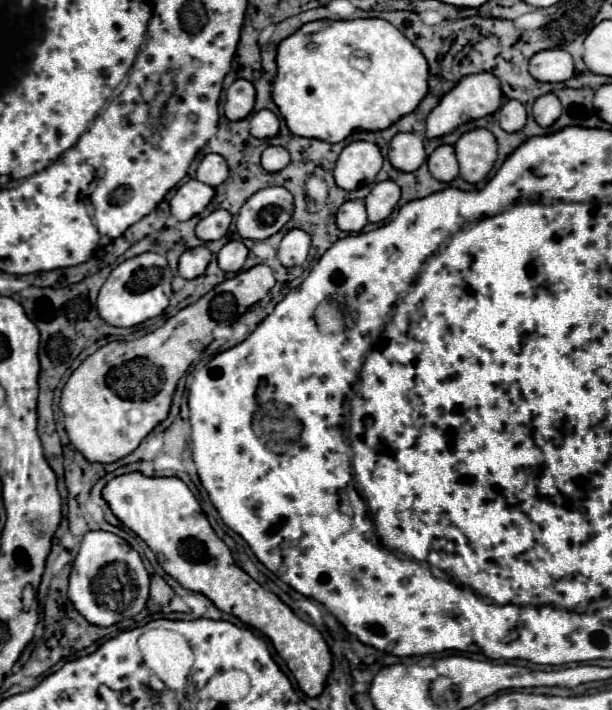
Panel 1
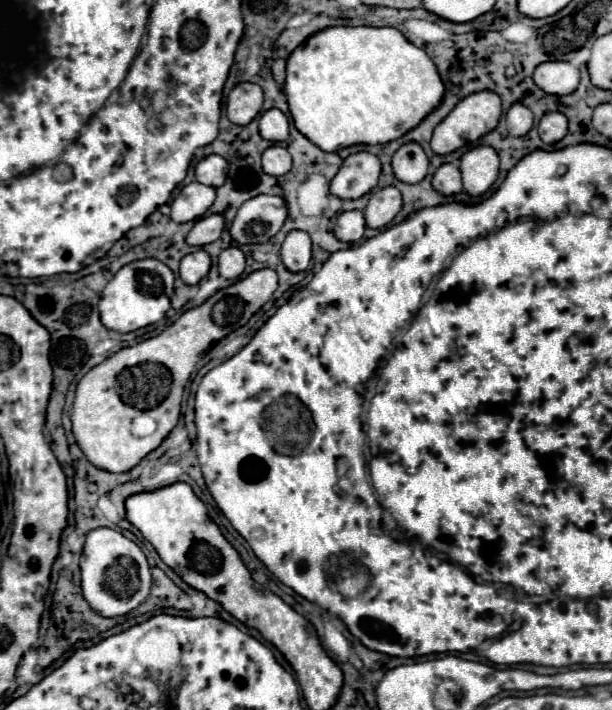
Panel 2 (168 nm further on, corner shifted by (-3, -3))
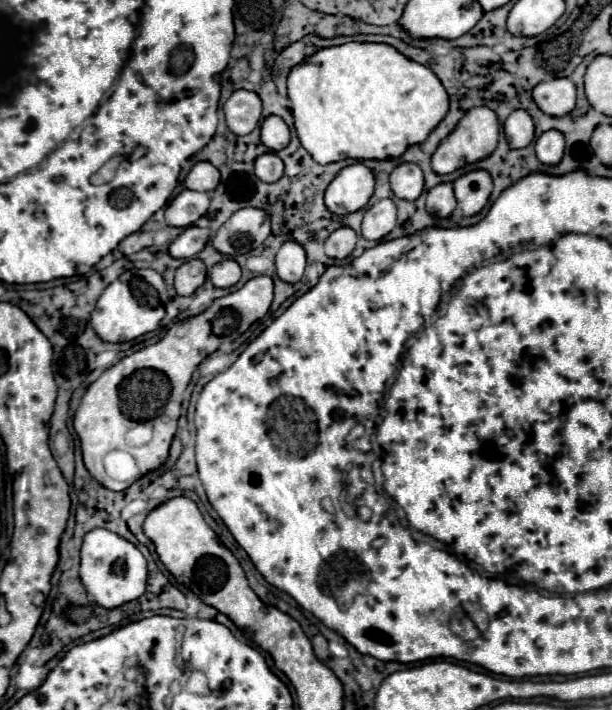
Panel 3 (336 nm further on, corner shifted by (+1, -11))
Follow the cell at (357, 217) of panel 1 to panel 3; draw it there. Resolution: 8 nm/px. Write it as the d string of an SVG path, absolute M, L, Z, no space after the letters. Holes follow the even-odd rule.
M343 226L325 240L325 254L333 260L345 260L353 252L355 242L357 242L357 234L351 228Z

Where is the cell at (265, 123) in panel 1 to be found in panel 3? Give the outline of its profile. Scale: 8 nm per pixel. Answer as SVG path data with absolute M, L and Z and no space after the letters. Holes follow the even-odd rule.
M269 116L269 118L263 120L263 124L261 124L261 142L269 150L279 152L281 148L285 148L289 144L289 140L291 140L289 128L279 116Z

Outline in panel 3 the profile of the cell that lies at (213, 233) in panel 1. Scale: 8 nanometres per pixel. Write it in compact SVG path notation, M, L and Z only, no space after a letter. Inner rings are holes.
M189 226L171 242L169 254L173 258L189 260L195 254L199 254L207 242L209 242L209 230L197 228L197 226Z

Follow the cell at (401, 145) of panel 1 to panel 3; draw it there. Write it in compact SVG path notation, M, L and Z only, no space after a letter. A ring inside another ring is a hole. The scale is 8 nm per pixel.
M399 164L391 172L391 190L397 198L417 200L423 192L423 172L417 164Z

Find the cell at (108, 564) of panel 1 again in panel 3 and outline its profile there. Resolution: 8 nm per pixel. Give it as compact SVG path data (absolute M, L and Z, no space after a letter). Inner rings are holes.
M95 528L83 538L81 548L81 582L87 594L103 608L117 608L125 602L137 600L145 592L147 582L147 562L135 544L121 538L107 528Z

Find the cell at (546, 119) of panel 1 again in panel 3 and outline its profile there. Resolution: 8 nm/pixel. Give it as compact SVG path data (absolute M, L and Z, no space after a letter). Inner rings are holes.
M549 130L545 134L541 134L535 142L535 152L537 152L537 158L543 162L543 164L549 164L549 166L555 166L561 162L561 156L563 156L563 148L565 148L565 138L561 136L561 132L557 130Z

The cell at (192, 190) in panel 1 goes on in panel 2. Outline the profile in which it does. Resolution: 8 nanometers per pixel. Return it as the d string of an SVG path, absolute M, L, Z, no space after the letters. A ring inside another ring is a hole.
M191 182L181 188L179 196L171 204L171 220L173 222L193 222L201 218L213 204L215 190L211 186Z

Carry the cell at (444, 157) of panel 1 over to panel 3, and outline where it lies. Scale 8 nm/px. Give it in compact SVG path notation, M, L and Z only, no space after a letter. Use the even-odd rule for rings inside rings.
M449 182L439 184L427 192L427 212L435 218L449 218L455 206L457 206L457 200L453 194L453 186Z

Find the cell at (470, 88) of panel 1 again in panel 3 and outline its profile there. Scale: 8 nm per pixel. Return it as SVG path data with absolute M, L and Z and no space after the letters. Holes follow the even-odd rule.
M473 108L473 112L465 114L465 120L457 124L457 128L441 142L437 152L431 158L431 166L435 174L451 174L467 164L475 164L483 158L489 158L497 148L499 138L499 120L491 108Z

